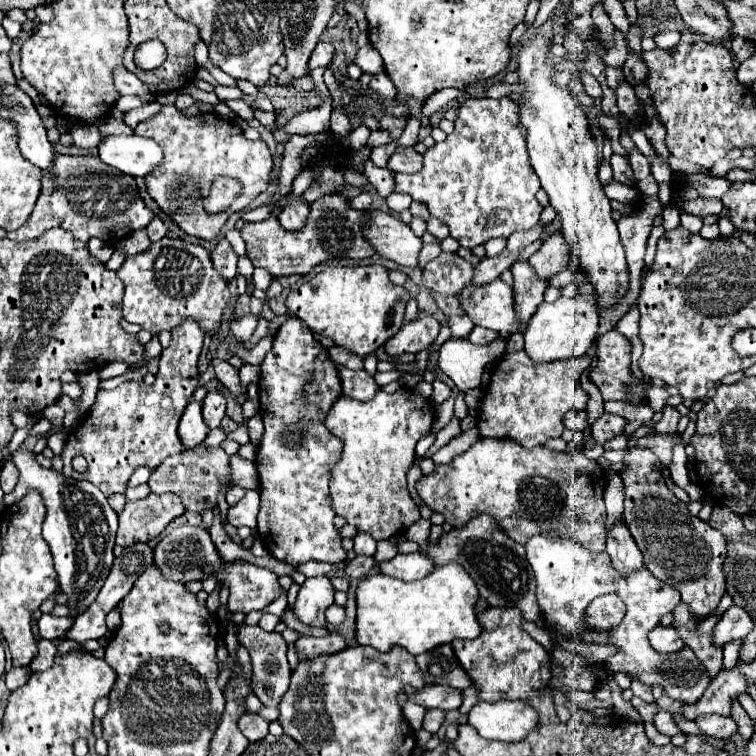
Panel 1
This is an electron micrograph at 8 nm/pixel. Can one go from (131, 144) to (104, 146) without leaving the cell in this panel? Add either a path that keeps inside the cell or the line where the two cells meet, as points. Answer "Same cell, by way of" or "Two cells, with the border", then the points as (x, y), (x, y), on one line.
Same cell, by way of (117, 148)

